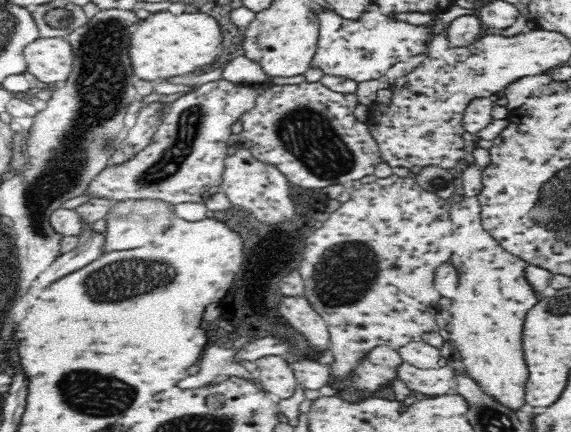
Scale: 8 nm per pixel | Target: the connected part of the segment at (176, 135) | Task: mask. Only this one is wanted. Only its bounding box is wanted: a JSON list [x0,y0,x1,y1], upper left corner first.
[83,79,262,204]

